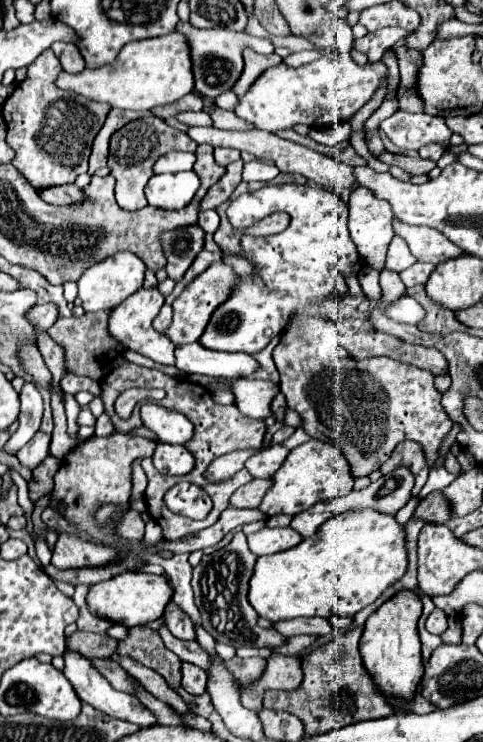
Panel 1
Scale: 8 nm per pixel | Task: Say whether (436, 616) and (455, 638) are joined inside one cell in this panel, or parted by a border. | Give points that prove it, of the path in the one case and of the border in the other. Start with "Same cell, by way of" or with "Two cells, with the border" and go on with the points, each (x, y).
Two cells, with the border (440, 635), (444, 632), (444, 629), (447, 629), (449, 618)

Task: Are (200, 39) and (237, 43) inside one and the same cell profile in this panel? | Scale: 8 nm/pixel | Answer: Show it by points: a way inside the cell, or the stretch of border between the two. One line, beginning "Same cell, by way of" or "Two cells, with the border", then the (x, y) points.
Same cell, by way of (218, 37)

